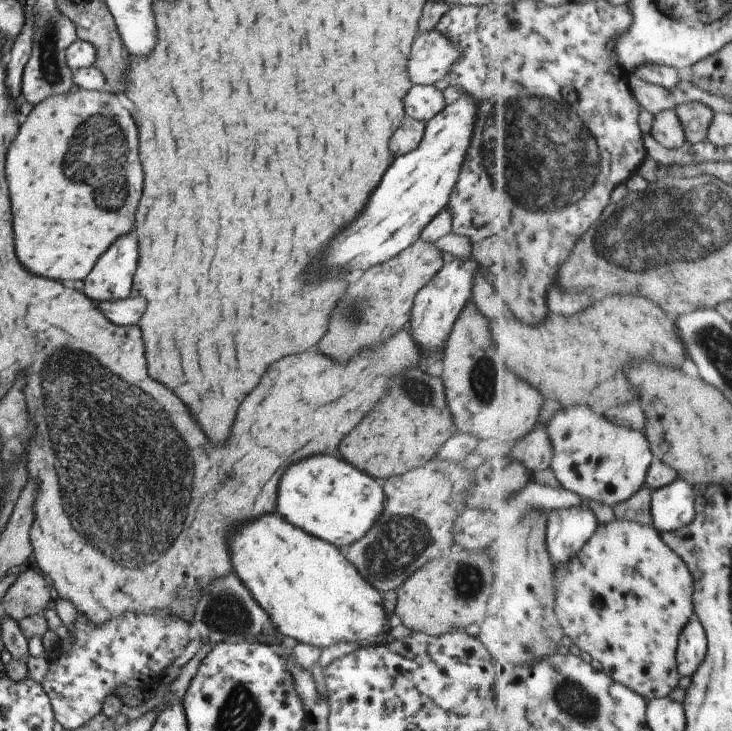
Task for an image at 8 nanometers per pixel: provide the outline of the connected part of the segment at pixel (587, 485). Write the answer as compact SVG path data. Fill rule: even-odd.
M584 405L563 408L544 426L554 442L556 456L551 468L555 476L586 501L596 500L614 507L647 486L655 452L643 431L620 426Z

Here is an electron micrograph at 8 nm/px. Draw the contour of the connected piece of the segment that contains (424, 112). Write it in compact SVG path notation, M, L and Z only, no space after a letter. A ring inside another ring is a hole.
M434 85L414 86L406 94L406 114L412 116L412 120L429 121L444 110L445 106L442 91Z

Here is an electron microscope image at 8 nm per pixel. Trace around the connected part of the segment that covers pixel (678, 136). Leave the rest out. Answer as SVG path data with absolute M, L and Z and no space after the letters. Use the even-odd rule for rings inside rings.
M677 109L665 110L657 114L652 133L656 141L670 150L680 149L689 141L684 122Z

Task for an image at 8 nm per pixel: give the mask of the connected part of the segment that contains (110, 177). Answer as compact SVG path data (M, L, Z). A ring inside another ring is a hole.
M79 88L76 93L68 92L61 95L52 95L42 100L33 109L27 117L23 117L18 134L12 146L8 148L8 156L6 156L6 178L8 178L8 188L10 188L10 202L12 202L12 216L14 216L14 244L16 244L16 256L20 260L20 264L36 274L36 276L44 276L44 278L52 278L52 280L74 282L76 280L84 280L92 268L99 260L100 256L120 238L126 236L134 228L134 214L136 214L136 206L140 202L140 194L142 194L142 184L144 184L144 174L140 168L140 160L138 160L138 130L136 124L132 122L131 114L128 109L121 104L115 93L102 90L84 90Z

